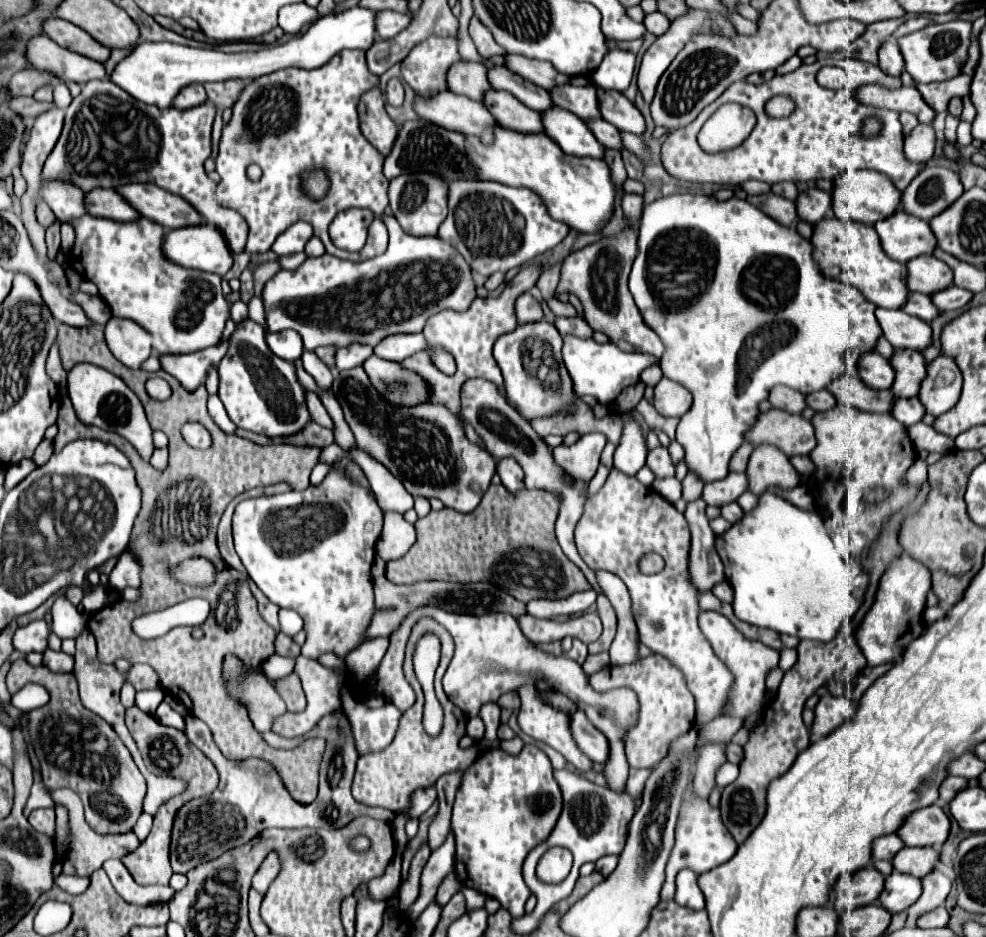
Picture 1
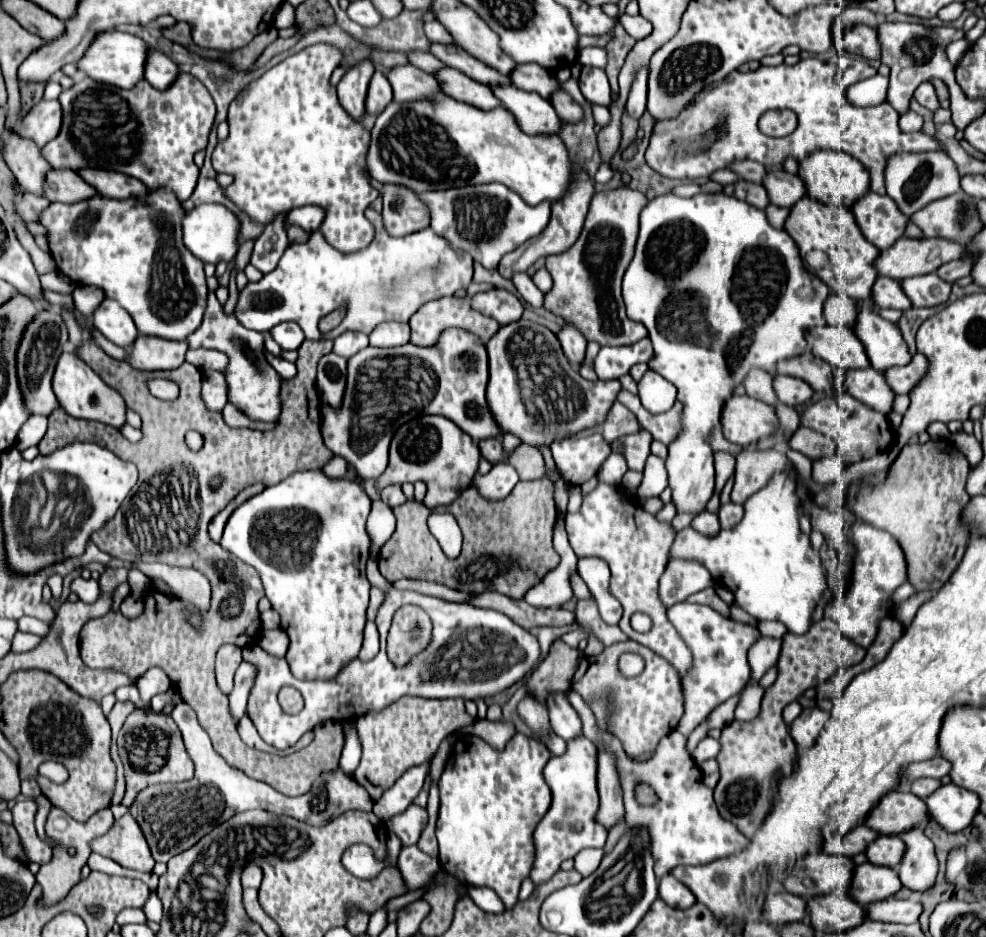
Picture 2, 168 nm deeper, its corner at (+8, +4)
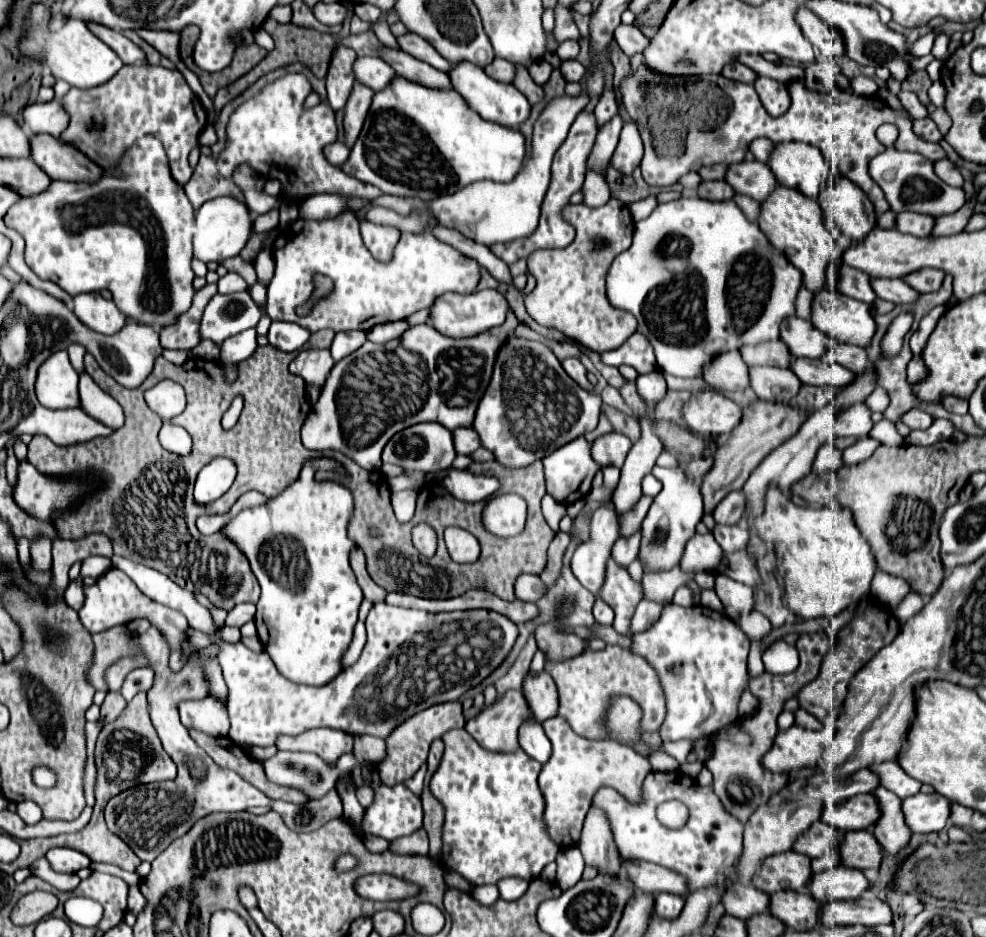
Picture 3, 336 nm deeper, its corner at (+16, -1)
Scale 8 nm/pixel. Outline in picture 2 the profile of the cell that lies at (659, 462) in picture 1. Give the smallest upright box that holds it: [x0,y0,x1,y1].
[610,430,652,472]

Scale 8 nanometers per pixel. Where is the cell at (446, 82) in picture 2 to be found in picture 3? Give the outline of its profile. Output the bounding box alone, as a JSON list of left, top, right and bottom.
[382,49,454,89]

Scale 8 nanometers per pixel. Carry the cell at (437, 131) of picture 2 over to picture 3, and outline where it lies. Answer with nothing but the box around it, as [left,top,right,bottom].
[342,77,526,201]

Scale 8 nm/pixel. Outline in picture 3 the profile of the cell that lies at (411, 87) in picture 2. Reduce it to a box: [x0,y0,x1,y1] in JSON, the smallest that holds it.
[356,57,396,91]

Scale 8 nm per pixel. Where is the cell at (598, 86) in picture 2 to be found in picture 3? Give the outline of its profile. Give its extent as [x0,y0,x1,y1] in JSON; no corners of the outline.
[560,61,586,83]

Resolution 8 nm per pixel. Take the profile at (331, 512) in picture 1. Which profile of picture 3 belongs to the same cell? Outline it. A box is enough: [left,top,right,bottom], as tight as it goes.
[222,471,362,685]

